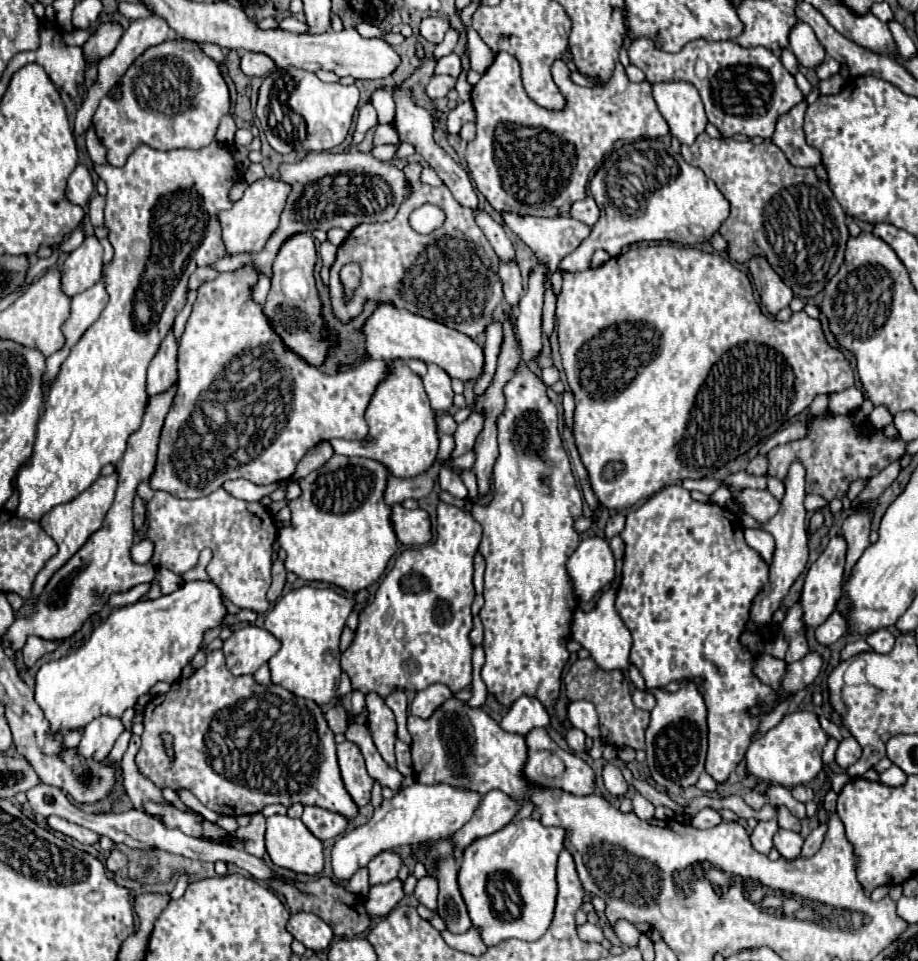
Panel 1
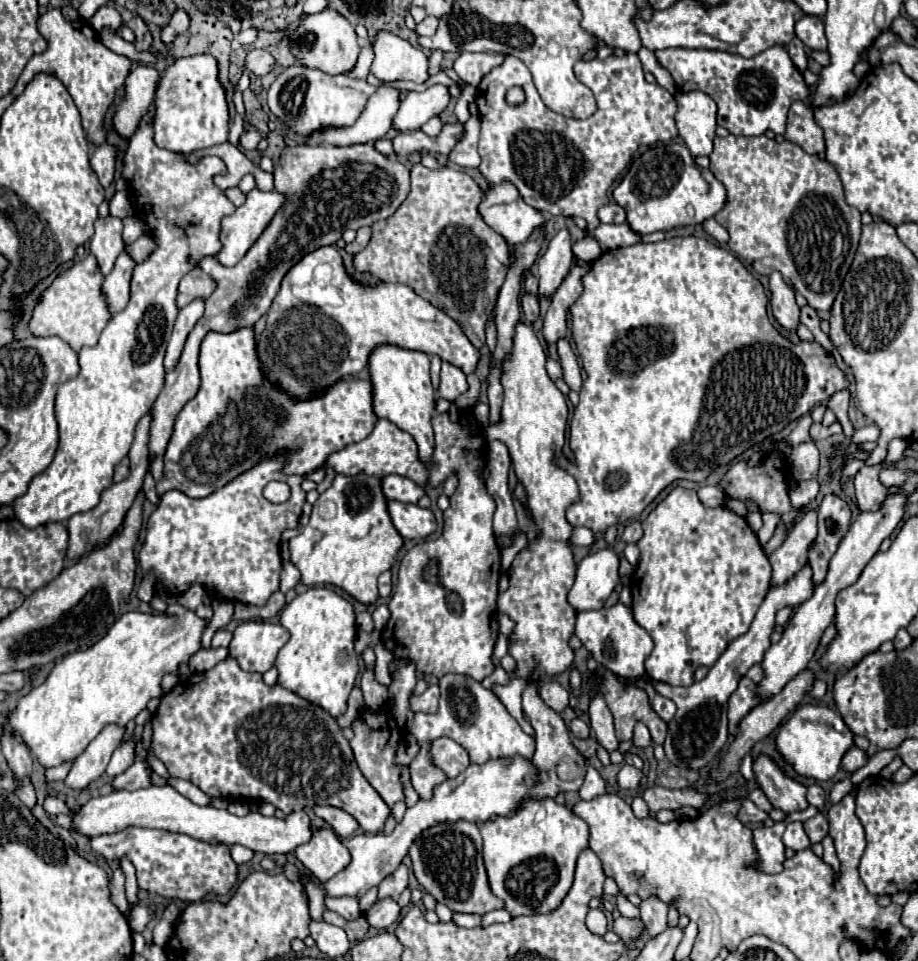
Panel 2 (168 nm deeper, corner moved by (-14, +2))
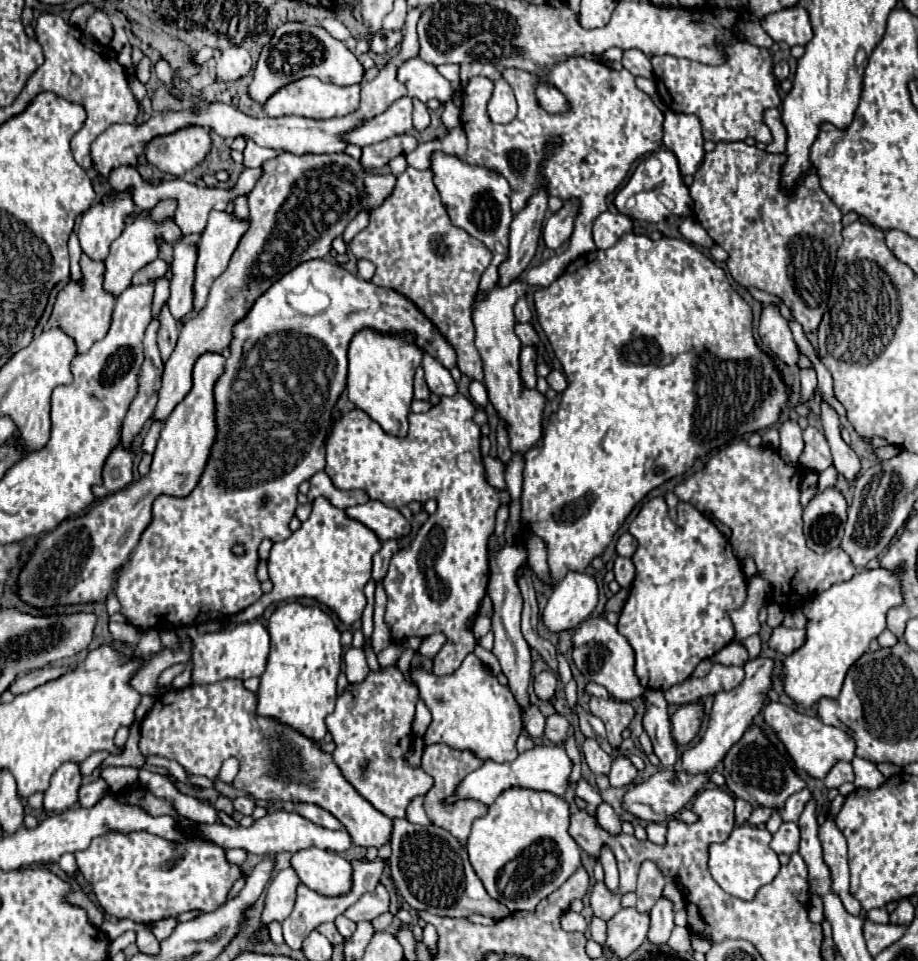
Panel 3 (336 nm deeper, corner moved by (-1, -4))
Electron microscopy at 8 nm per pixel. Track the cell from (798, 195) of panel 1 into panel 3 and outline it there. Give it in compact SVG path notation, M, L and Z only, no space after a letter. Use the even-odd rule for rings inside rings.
M742 141L718 143L712 153L706 153L702 167L696 171L694 183L688 191L694 203L694 219L706 229L714 243L718 243L730 255L728 271L732 279L742 287L758 287L770 295L780 297L792 311L792 317L802 325L804 333L808 335L818 329L822 315L828 307L836 249L842 243L842 213L822 191L816 169L810 169L810 173L788 197L780 189L780 169L784 161L786 155L770 155Z

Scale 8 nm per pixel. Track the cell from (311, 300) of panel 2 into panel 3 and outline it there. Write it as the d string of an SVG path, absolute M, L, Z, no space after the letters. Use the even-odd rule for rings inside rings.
M312 259L306 261L302 265L298 265L296 269L292 269L290 273L286 273L282 279L278 279L268 291L264 291L254 305L250 307L250 311L246 313L246 317L242 321L238 321L232 329L232 343L230 343L230 357L226 359L224 365L224 373L222 377L216 381L214 385L214 405L216 405L216 441L212 445L208 463L200 475L200 481L196 485L196 489L186 495L186 497L172 497L172 495L160 495L154 501L154 517L152 523L148 525L148 529L142 533L140 543L136 547L136 551L130 557L130 563L120 571L118 577L118 585L116 585L116 597L122 605L120 613L124 615L126 623L130 623L134 629L140 631L148 631L148 629L180 629L180 627L198 627L202 623L208 621L222 621L230 615L240 613L242 609L246 609L248 605L252 605L256 599L262 597L262 589L260 589L260 581L256 579L256 565L258 565L258 545L262 539L270 539L270 541L284 541L292 535L288 523L294 517L296 511L296 493L298 493L298 485L302 481L308 481L314 473L322 471L326 461L324 461L324 451L326 451L326 437L330 433L330 427L334 423L334 407L346 387L346 369L348 369L348 345L350 339L354 337L356 331L360 329L376 329L376 331L384 331L384 333L398 333L398 331L414 331L416 333L416 341L422 347L422 351L430 353L430 355L438 355L438 359L442 359L442 363L446 363L446 369L452 369L456 365L456 353L450 347L450 343L446 343L446 339L442 339L440 331L404 297L398 295L396 291L390 291L386 287L378 287L374 283L366 283L362 279L358 279L356 275L352 275L350 271L342 269L340 265L334 265L326 259ZM242 543L246 545L246 555L236 557L232 553L232 545Z

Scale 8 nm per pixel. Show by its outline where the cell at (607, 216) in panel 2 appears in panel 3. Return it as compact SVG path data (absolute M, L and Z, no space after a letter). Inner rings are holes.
M602 213L594 221L594 243L598 249L610 249L616 241L634 229L634 221L624 213Z

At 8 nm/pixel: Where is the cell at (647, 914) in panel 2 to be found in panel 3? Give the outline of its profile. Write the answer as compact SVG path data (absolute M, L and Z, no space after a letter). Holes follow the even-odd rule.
M644 861L638 871L638 889L636 889L638 903L636 903L636 907L640 911L650 911L650 907L660 899L664 885L666 885L666 877L656 867L656 863Z

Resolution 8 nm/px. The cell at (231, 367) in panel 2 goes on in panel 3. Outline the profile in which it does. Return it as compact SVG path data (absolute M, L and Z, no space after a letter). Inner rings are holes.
M206 353L198 357L194 365L194 385L190 393L174 407L170 417L166 419L166 425L158 437L154 459L150 465L148 475L138 477L130 487L102 499L98 505L94 505L86 515L64 519L54 531L44 535L24 567L18 573L16 595L34 609L48 609L48 607L64 607L64 605L84 605L84 603L98 603L106 601L108 593L114 589L116 573L128 563L132 551L136 549L140 535L152 521L152 503L158 495L174 495L174 497L186 497L198 483L204 465L210 455L210 447L214 443L214 381L218 375L222 375L224 357L218 353Z

